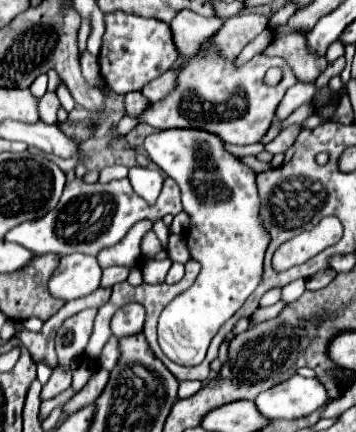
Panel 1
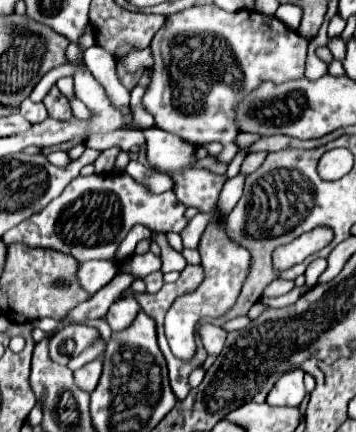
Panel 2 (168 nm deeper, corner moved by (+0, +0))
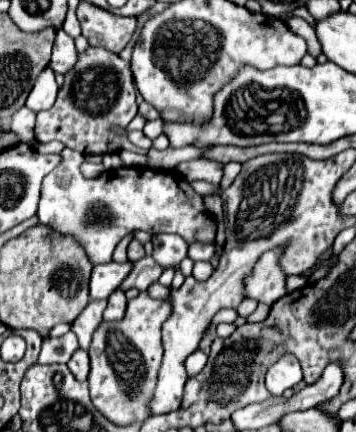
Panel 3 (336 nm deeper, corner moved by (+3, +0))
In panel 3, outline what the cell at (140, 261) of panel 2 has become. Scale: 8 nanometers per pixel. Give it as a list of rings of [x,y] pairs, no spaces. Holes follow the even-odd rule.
[[[156,234],[152,236],[152,240],[154,240],[152,258],[162,268],[176,268],[186,258],[188,244],[182,240],[182,236],[177,234]]]

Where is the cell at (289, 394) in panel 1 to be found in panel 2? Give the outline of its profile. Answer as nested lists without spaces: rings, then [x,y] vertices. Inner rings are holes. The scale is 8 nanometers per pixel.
[[[293,368],[279,376],[271,392],[267,394],[267,404],[273,406],[299,406],[305,398],[305,386],[303,386],[305,372],[301,368]]]

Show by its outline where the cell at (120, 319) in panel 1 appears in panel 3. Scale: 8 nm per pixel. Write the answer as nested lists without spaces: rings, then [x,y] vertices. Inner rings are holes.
[[[122,290],[112,292],[110,298],[108,298],[108,306],[104,310],[104,320],[106,322],[118,322],[118,320],[122,320],[122,316],[126,312],[126,302],[128,300],[126,300],[126,296],[124,296]]]

